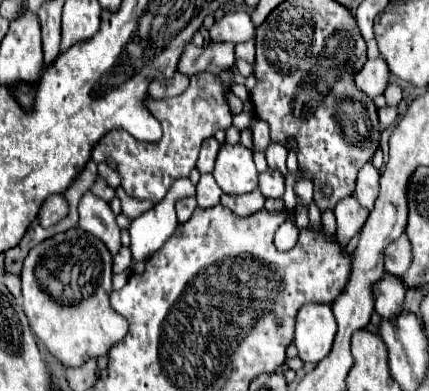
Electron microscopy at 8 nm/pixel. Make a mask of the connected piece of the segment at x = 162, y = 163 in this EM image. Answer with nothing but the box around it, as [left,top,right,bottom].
[92,73,232,203]

